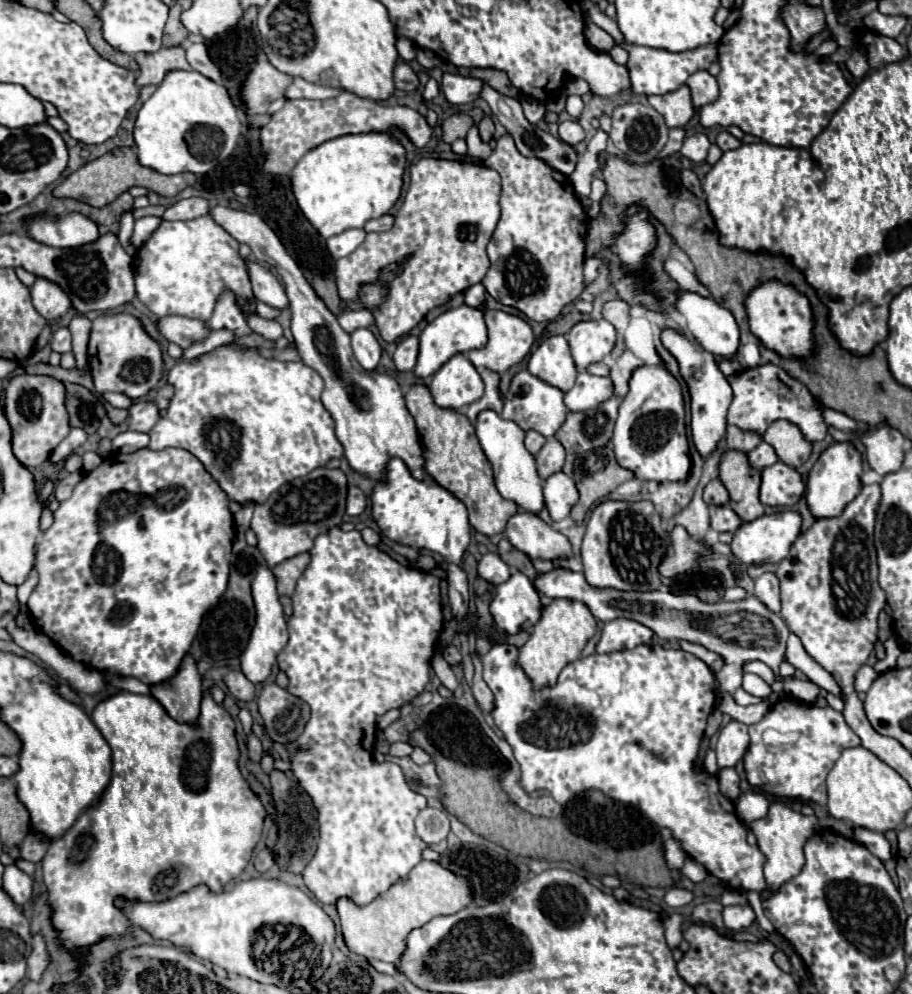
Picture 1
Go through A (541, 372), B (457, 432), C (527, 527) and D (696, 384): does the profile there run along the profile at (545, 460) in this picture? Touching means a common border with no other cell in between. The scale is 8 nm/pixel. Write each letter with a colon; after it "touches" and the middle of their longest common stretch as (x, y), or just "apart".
A: apart
B: apart
C: apart
D: apart

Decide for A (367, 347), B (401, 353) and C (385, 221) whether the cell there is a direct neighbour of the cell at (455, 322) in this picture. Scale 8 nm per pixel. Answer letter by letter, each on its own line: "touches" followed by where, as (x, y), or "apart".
A: apart
B: touches (418, 353)
C: apart

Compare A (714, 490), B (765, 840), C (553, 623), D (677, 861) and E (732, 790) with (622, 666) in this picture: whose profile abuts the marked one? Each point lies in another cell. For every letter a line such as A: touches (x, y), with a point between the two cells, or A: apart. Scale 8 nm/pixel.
A: apart
B: touches (762, 867)
C: touches (529, 677)
D: touches (680, 844)
E: touches (721, 791)

